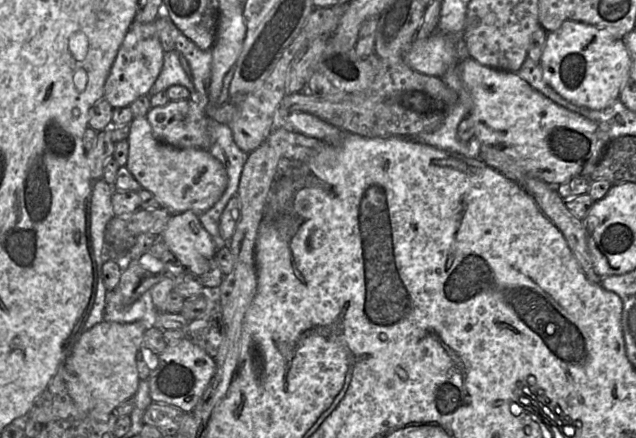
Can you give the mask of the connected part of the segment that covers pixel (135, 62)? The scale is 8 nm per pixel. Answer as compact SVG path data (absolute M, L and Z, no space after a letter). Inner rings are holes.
M133 22L121 44L105 82L104 99L113 108L130 106L139 97L150 92L163 66L165 51L154 22Z

